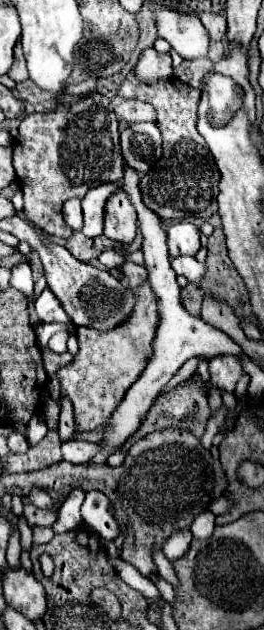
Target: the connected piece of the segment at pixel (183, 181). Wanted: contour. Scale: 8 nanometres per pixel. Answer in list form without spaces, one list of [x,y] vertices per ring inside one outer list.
[[[131,70],[121,88],[119,96],[127,98],[145,98],[157,110],[157,126],[163,134],[163,158],[141,178],[143,202],[157,212],[163,220],[183,220],[195,226],[201,226],[211,214],[217,212],[217,194],[219,194],[219,172],[209,154],[205,140],[197,134],[195,128],[195,110],[201,98],[201,90],[191,88],[179,78],[167,78],[153,84],[143,84]]]

